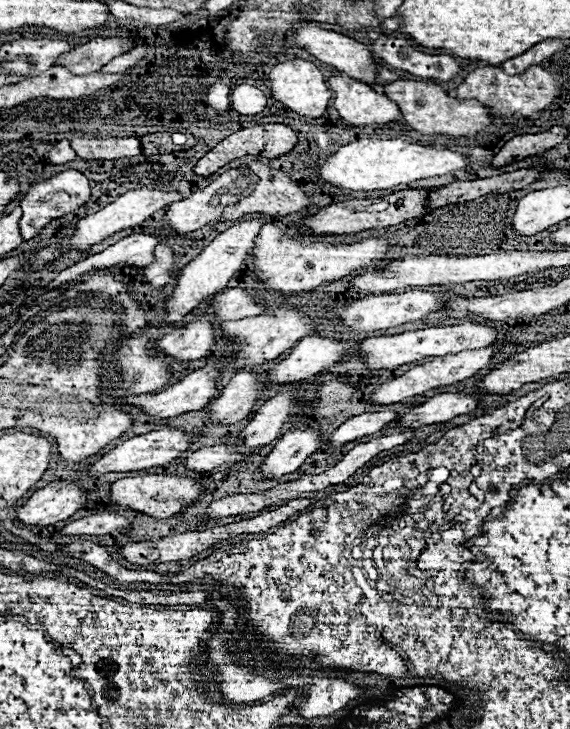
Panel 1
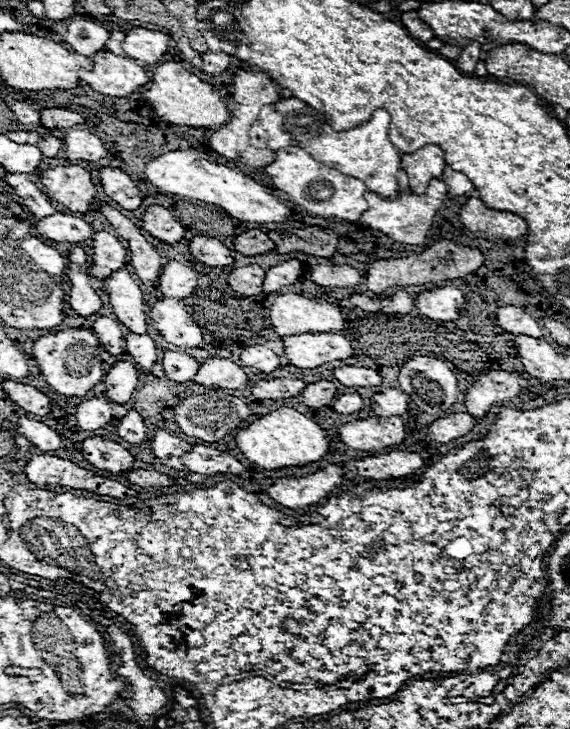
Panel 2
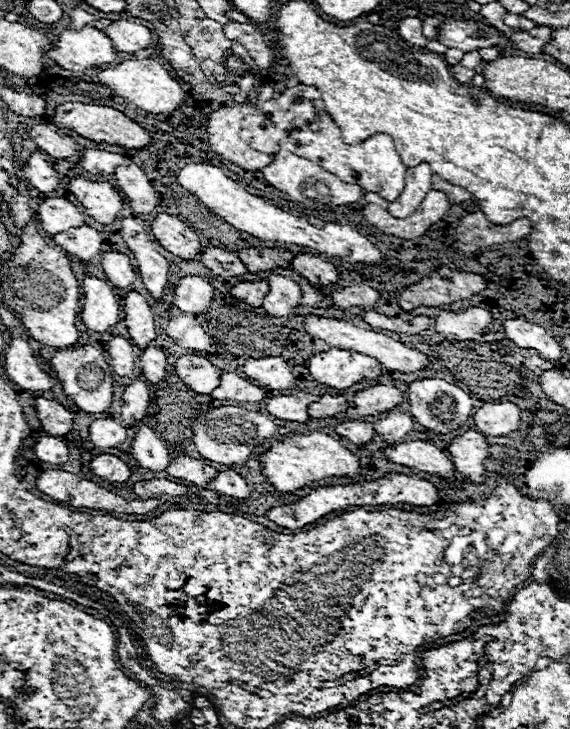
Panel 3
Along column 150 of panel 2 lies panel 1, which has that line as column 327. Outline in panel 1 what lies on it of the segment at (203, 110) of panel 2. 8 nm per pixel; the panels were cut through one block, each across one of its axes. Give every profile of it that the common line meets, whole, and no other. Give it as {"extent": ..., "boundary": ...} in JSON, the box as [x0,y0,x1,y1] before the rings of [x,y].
{"extent":[270,60,330,118],"boundary":[[[286,60],[276,64],[270,70],[270,88],[272,88],[272,98],[282,102],[284,106],[288,106],[292,112],[306,116],[306,118],[322,118],[328,104],[330,104],[330,88],[328,88],[328,78],[324,76],[324,72],[306,60]]]}

